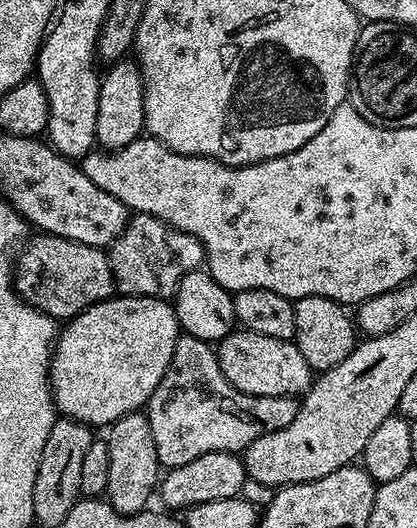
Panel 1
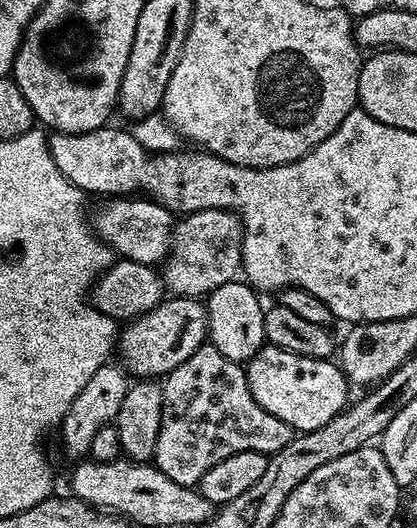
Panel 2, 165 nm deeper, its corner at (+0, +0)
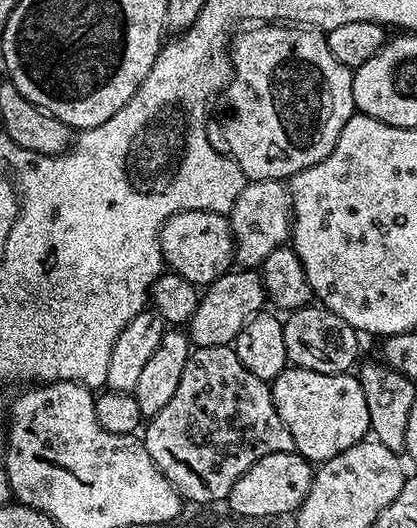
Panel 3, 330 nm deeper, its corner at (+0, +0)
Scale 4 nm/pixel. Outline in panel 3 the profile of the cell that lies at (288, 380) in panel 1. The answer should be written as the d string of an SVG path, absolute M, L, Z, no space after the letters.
M289 366L270 381L274 410L278 410L278 418L290 430L290 438L294 438L296 451L307 460L323 462L342 454L342 450L350 450L359 440L365 439L370 432L370 410L366 410L366 394L362 394L359 379L352 374L318 374L314 370Z

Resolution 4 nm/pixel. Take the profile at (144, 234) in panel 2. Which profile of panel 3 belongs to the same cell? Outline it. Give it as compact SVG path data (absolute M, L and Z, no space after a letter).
M190 210L179 212L168 219L160 228L160 249L164 255L165 265L171 271L176 272L182 278L197 286L212 284L234 264L234 241L232 239L232 227L228 225L227 215L219 212L207 212L206 210Z

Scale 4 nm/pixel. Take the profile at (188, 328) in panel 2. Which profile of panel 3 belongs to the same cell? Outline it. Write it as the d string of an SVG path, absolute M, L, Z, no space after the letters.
M229 270L203 289L198 306L186 325L186 331L193 345L198 348L231 345L242 326L246 326L248 320L253 320L265 308L264 284L260 281L259 271Z

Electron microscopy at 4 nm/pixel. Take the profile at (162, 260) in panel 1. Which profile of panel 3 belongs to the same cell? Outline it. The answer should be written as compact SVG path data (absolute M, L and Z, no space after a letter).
M248 180L238 194L231 212L227 213L232 227L234 260L241 269L256 270L270 254L281 247L292 231L292 194L283 180Z

